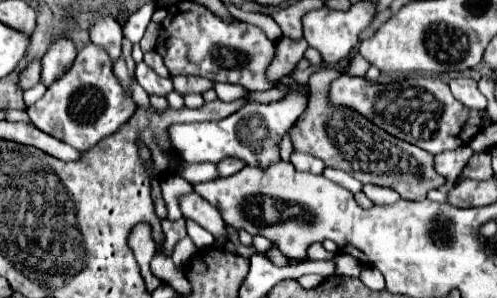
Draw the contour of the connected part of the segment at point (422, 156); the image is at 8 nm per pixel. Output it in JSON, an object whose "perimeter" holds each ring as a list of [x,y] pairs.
{"perimeter":[[[322,68],[310,76],[310,104],[298,118],[298,124],[294,124],[290,130],[290,138],[296,150],[324,160],[324,164],[330,168],[348,172],[362,184],[388,186],[406,200],[424,200],[430,190],[446,184],[446,178],[434,172],[432,154],[426,154],[422,148],[394,138],[392,134],[366,120],[362,114],[354,112],[354,108],[330,104],[330,76],[332,74],[328,68]]]}

